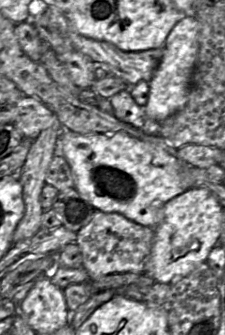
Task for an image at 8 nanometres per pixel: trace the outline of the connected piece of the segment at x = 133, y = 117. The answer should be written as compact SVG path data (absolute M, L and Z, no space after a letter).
M128 88L120 91L110 98L114 116L125 123L128 123L148 135L160 134L160 123L149 118L144 107L138 105L132 98Z

